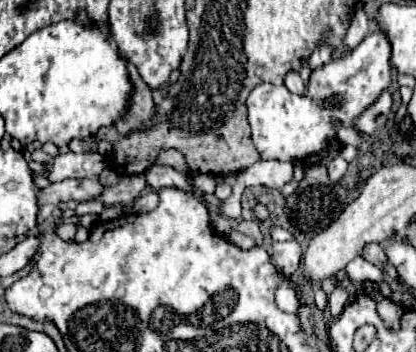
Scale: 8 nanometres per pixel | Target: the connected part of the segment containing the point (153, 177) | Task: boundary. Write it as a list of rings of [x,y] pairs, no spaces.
[[[152,165],[150,169],[144,171],[144,177],[148,181],[150,187],[154,189],[162,189],[162,187],[176,187],[182,191],[192,191],[195,197],[202,199],[202,193],[190,185],[190,181],[186,177],[182,177],[180,173],[176,173],[172,167],[162,167],[162,165]]]

